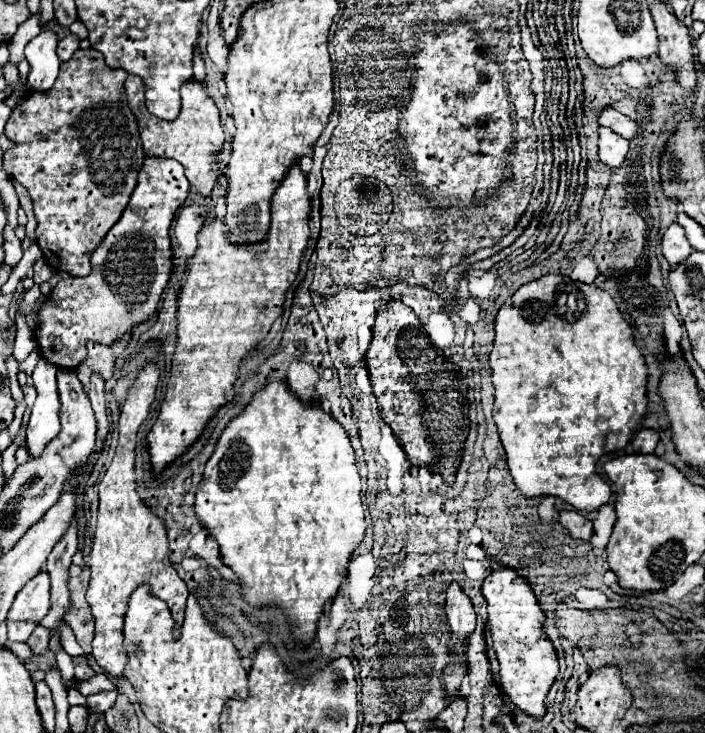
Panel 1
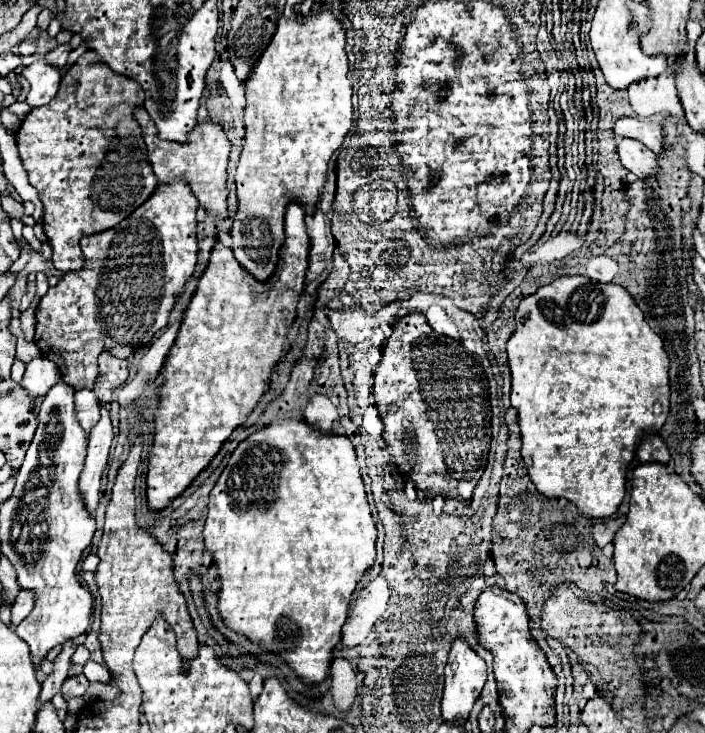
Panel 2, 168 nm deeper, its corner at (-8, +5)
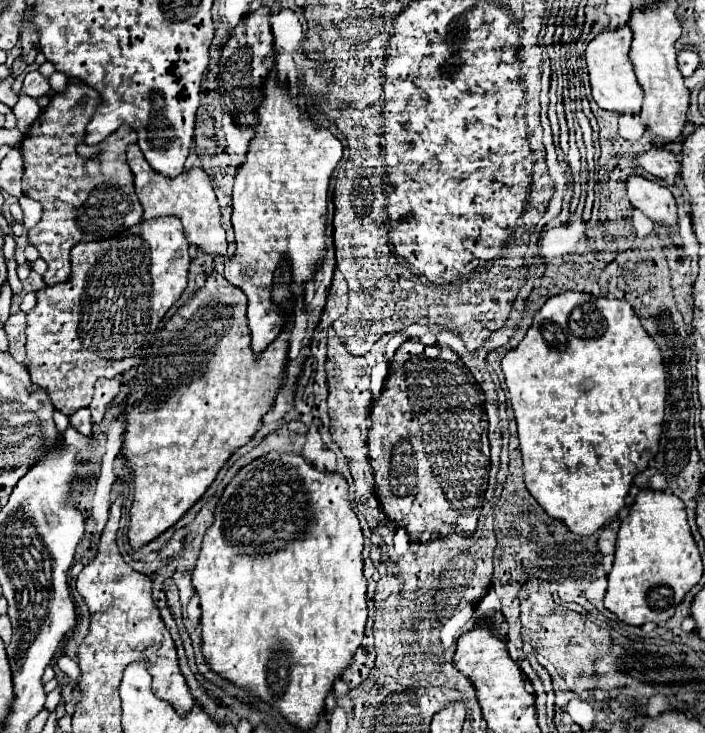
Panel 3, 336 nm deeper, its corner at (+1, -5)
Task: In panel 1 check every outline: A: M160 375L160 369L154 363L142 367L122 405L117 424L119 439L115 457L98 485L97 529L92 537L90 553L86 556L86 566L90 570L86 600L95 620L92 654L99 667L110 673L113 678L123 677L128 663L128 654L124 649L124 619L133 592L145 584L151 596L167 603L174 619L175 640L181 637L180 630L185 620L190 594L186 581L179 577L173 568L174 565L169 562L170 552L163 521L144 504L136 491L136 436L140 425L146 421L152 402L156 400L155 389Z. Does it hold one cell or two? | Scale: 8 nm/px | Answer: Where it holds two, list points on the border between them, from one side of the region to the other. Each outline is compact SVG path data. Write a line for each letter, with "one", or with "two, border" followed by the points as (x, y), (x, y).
A: one

